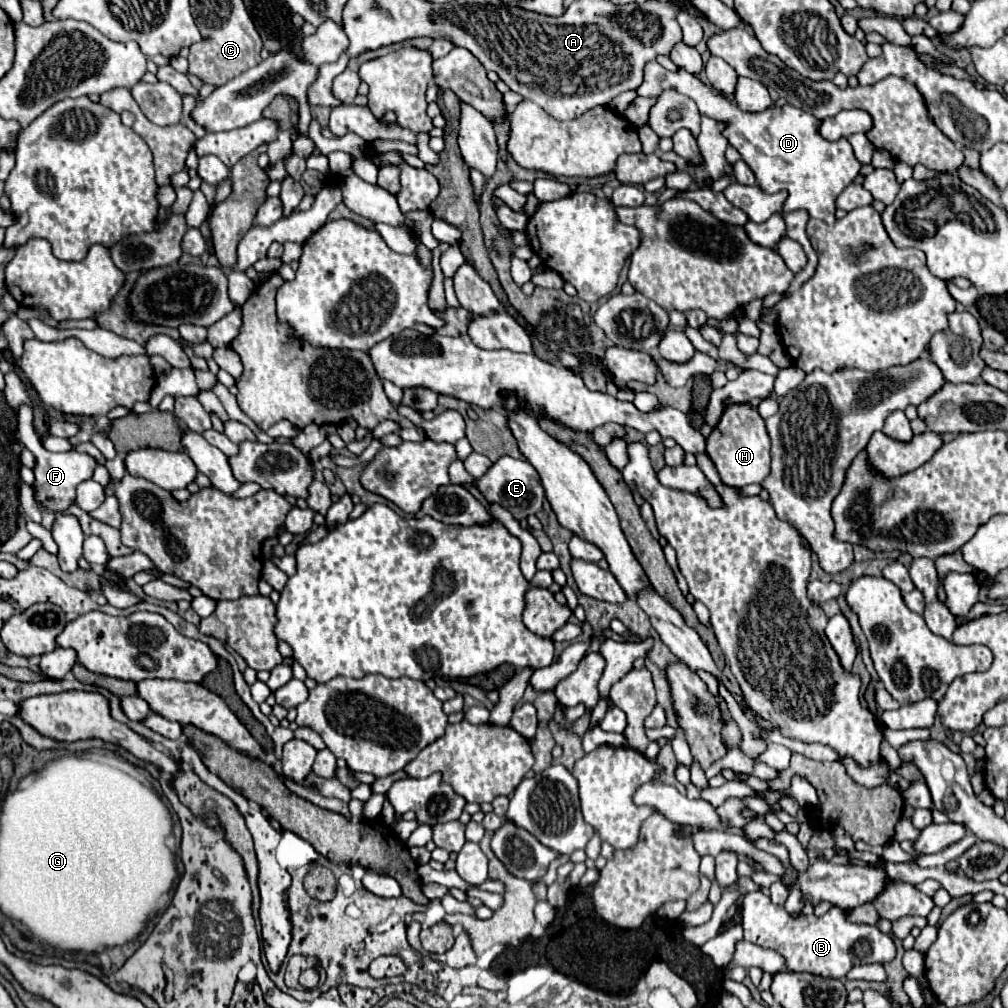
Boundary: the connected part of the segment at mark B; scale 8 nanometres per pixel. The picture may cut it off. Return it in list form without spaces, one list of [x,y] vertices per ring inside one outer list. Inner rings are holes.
[[[747,893],[741,903],[745,941],[777,951],[789,971],[809,971],[813,975],[843,979],[851,967],[865,963],[887,963],[895,957],[895,945],[889,935],[869,925],[847,923],[843,909],[829,909],[825,915],[793,915],[783,905],[775,905],[771,897]]]

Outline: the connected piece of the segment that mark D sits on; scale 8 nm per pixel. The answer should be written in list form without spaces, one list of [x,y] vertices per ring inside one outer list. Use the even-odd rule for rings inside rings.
[[[657,61],[647,63],[645,79],[637,89],[637,95],[659,97],[659,93],[667,89],[675,89],[691,97],[697,103],[701,115],[707,115],[725,125],[723,135],[741,153],[741,159],[751,167],[757,177],[757,185],[765,193],[777,193],[781,189],[789,193],[789,199],[783,205],[785,213],[805,209],[811,217],[821,219],[827,225],[835,223],[835,199],[859,175],[863,167],[853,155],[847,139],[825,141],[819,135],[821,121],[793,105],[773,105],[761,113],[747,113],[731,103],[727,97],[723,97],[723,93],[717,93],[713,87],[707,87],[695,75],[687,73],[683,67],[679,67],[677,71],[669,71]]]

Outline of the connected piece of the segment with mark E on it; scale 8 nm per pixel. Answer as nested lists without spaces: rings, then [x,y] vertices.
[[[499,457],[485,475],[477,477],[473,481],[473,485],[477,487],[477,491],[483,495],[483,499],[487,503],[495,503],[495,505],[501,505],[503,509],[507,509],[513,519],[521,521],[521,519],[527,519],[529,515],[535,515],[541,505],[543,505],[543,499],[545,499],[545,491],[539,483],[539,475],[537,471],[533,469],[531,463],[523,461],[523,459],[513,459],[513,457]]]

